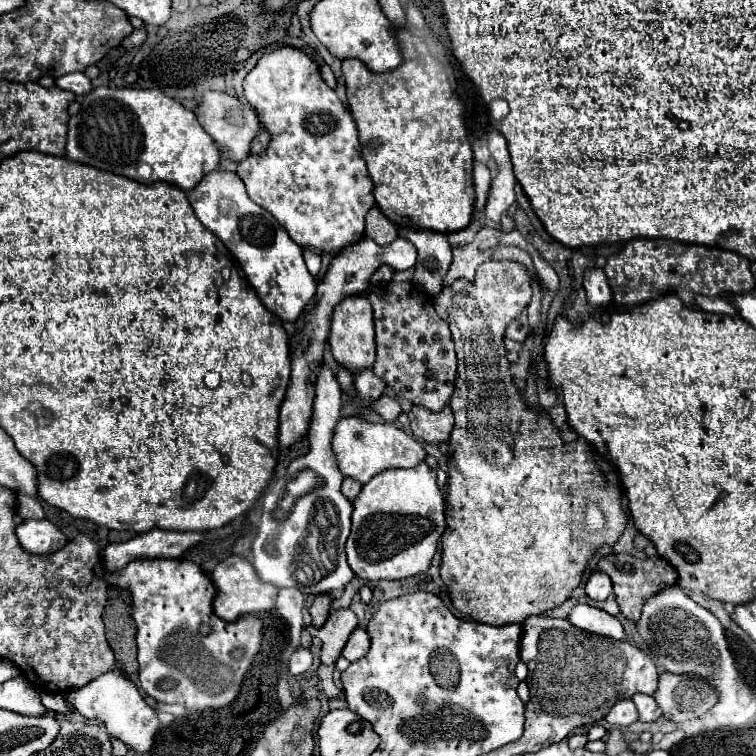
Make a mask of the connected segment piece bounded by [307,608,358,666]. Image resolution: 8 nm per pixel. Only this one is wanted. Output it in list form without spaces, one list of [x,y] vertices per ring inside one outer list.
[[[336,610],[330,612],[328,620],[324,622],[322,628],[314,629],[307,627],[309,633],[314,633],[322,640],[322,648],[320,648],[320,662],[324,666],[334,666],[336,660],[342,654],[342,648],[346,646],[348,636],[352,634],[352,630],[358,626],[358,620],[354,616],[354,612],[346,610]]]

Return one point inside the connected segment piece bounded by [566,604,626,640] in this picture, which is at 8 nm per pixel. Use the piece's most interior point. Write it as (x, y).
(587, 618)

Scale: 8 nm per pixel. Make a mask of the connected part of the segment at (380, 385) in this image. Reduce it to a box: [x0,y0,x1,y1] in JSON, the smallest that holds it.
[354,370,386,406]

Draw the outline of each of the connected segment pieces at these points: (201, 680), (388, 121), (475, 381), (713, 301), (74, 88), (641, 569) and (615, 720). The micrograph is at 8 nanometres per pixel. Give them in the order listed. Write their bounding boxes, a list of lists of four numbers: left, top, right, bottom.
[[104,560,262,712],[342,32,474,232],[440,364,628,624],[696,296,738,316],[56,72,92,94],[598,554,678,624],[604,700,638,726]]

